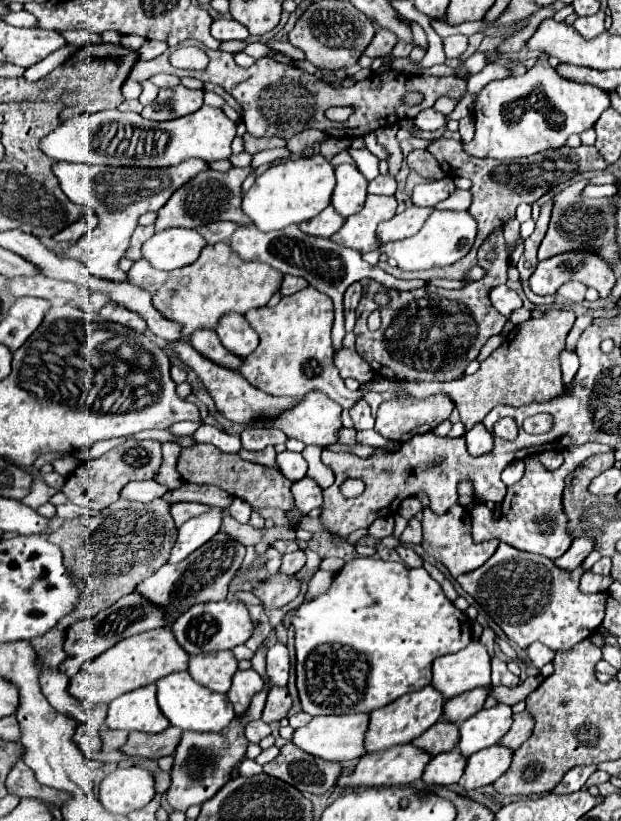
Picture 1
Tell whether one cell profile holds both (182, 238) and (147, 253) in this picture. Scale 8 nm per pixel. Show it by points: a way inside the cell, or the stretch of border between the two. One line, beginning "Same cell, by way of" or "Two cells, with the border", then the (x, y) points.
Same cell, by way of (164, 253)

